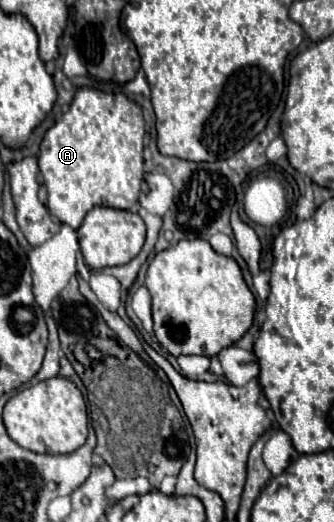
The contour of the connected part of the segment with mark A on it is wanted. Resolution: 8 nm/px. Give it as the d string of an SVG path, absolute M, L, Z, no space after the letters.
M93 88L77 90L71 108L59 122L55 122L43 142L39 152L39 168L49 192L47 208L63 224L77 230L83 224L85 214L95 206L107 206L117 210L131 210L137 204L141 184L143 184L143 136L145 118L141 108L123 94L105 94Z

